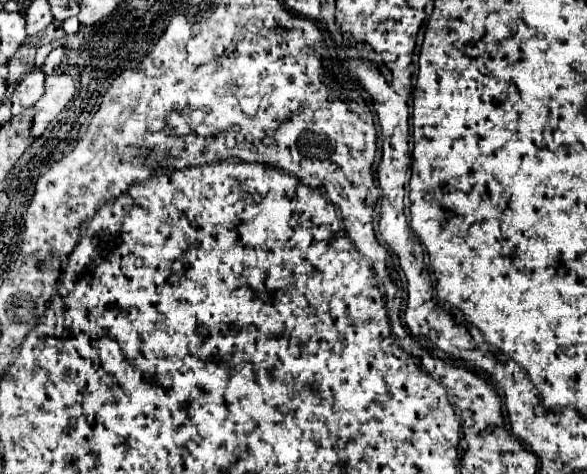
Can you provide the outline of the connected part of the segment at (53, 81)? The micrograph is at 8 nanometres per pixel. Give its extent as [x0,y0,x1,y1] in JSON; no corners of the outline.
[33,73,77,137]

